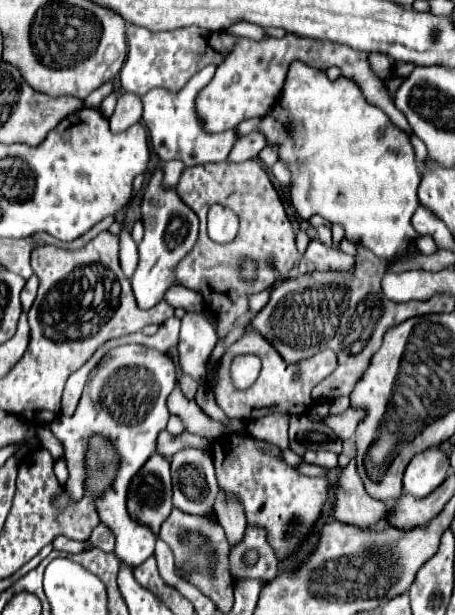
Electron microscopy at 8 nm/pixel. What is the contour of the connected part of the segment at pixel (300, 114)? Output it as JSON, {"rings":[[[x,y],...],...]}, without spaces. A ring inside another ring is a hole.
{"rings":[[[293,61],[289,65],[283,91],[273,109],[263,117],[259,131],[265,133],[269,145],[279,145],[279,159],[289,163],[293,175],[289,199],[301,219],[309,219],[317,213],[331,223],[341,223],[347,239],[361,241],[381,259],[399,255],[407,249],[409,241],[415,241],[423,255],[437,253],[435,241],[431,237],[417,235],[411,227],[411,217],[419,207],[417,187],[421,173],[409,135],[393,125],[387,113],[383,113],[377,105],[371,105],[355,81],[347,81],[343,75],[337,81],[329,81],[323,71],[317,71],[303,61]]]}

